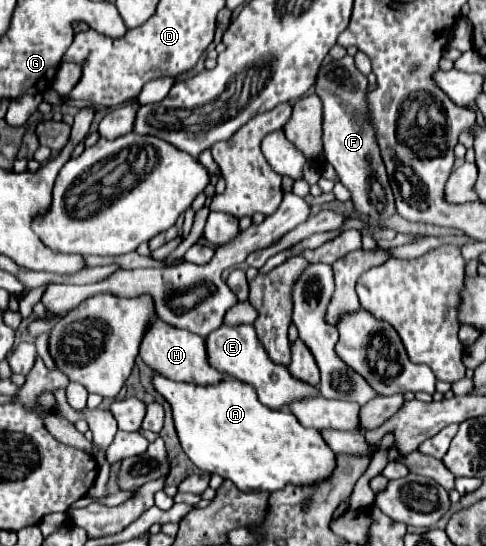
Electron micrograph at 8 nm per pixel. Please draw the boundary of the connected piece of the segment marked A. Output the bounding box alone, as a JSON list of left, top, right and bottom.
[153,372,335,492]

